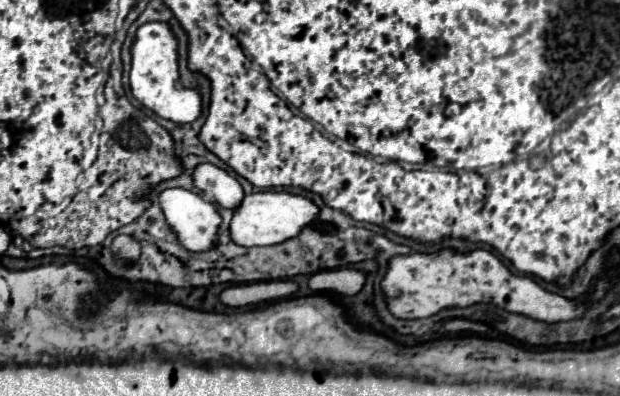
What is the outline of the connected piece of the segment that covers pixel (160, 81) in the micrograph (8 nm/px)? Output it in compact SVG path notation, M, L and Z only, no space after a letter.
M153 21L137 29L137 39L133 43L131 55L131 93L133 97L153 113L175 123L193 123L201 115L201 95L197 89L181 87L179 83L179 43L169 27L169 23Z

